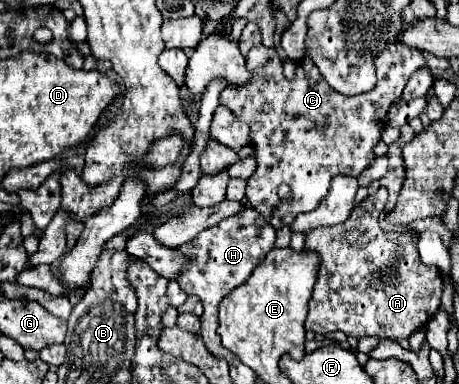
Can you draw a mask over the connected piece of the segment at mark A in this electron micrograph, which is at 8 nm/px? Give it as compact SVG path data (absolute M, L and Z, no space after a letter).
M359 203L352 209L351 215L346 222L341 225L335 225L335 227L317 227L315 231L309 231L307 233L307 241L305 241L305 249L307 251L317 251L321 255L321 265L319 265L319 277L317 277L317 283L313 287L313 297L309 299L309 315L307 315L307 321L305 321L305 329L311 329L319 335L327 335L331 331L343 331L351 337L383 337L383 339L391 339L391 341L401 341L401 339L409 339L417 329L421 329L439 309L439 303L441 303L441 291L443 291L443 279L441 279L441 273L435 265L425 265L421 259L419 259L419 253L417 253L417 239L419 239L419 233L413 231L413 237L399 237L399 233L393 233L393 231L383 231L379 227L379 211L373 209L373 205L369 203Z

